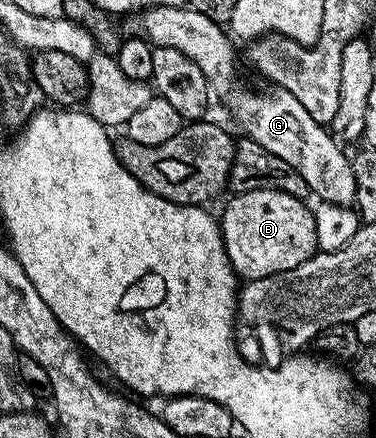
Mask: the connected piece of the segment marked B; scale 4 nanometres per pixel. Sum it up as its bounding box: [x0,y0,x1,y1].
[220,189,318,280]

